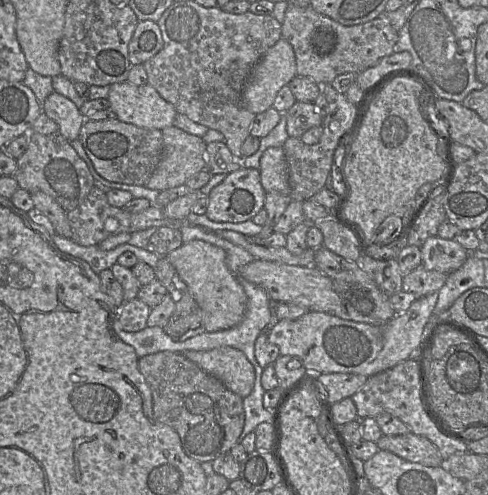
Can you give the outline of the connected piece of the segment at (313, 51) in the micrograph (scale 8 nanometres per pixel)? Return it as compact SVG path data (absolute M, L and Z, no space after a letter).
M289 2L281 35L294 49L298 76L308 77L318 84L331 84L341 74L358 74L394 53L399 30L387 18L376 18L351 26L343 25L318 13L311 6L301 7Z

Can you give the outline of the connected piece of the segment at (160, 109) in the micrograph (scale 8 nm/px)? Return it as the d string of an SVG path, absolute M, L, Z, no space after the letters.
M130 82L112 84L109 86L107 100L109 110L113 112L116 119L141 128L162 130L174 126L174 119L178 114L174 106L163 99L149 84L140 86Z

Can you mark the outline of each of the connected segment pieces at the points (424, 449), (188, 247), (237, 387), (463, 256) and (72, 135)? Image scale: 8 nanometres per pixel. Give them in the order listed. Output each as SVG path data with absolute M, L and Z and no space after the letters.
M409 432L403 435L383 435L376 445L380 450L396 454L398 457L427 467L443 465L438 449L425 437Z
M192 240L168 254L167 258L199 305L205 331L224 331L242 321L246 311L247 296L242 285L229 270L226 252L222 248L203 240Z
M218 347L208 351L181 353L241 398L253 391L255 369L242 351L233 347Z
M438 236L429 237L420 247L420 251L424 268L446 274L460 268L470 256L468 250L455 240Z
M53 92L45 99L41 107L42 112L57 123L58 133L62 137L68 141L78 140L80 129L86 120L74 102Z

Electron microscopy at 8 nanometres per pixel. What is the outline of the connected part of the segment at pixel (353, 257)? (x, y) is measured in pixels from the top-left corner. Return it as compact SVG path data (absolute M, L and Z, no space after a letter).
M333 216L315 222L323 233L323 246L335 254L351 261L357 261L361 256L359 240L344 226L339 224Z

